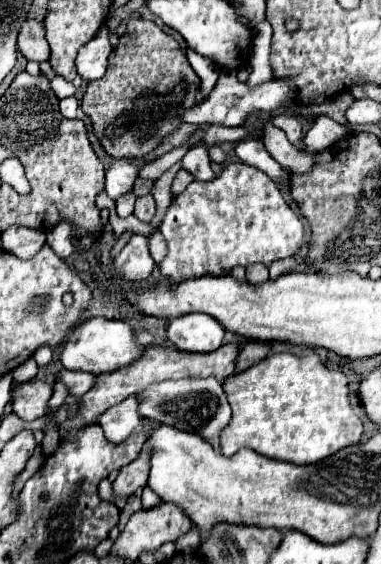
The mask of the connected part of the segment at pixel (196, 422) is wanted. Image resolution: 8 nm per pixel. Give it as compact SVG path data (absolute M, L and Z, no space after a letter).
M214 377L154 383L136 393L136 399L138 399L138 415L200 437L220 435L226 423L230 421L230 405L226 401L222 383L216 381Z

